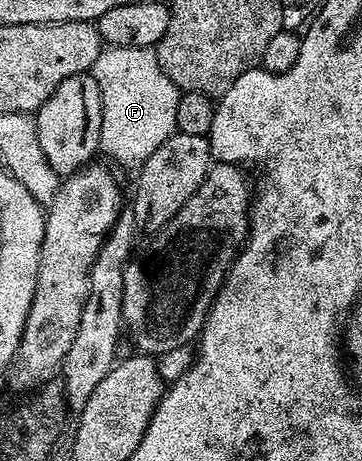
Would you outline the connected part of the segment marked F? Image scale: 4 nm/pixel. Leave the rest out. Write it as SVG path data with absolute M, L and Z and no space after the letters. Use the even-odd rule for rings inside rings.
M102 46L91 74L99 85L103 105L100 154L114 159L123 170L136 173L145 159L177 131L175 109L182 92L163 73L157 52L151 47Z

